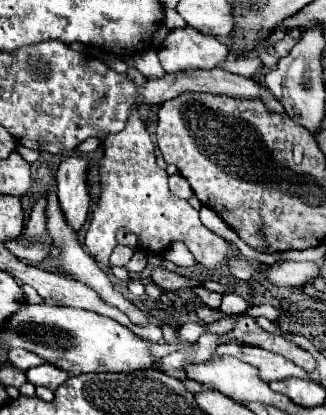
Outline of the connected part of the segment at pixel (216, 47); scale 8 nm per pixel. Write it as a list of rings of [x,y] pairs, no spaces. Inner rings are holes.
[[[192,27],[170,31],[158,49],[160,63],[166,73],[180,73],[186,69],[218,67],[228,55],[228,47],[212,35],[202,35]]]

